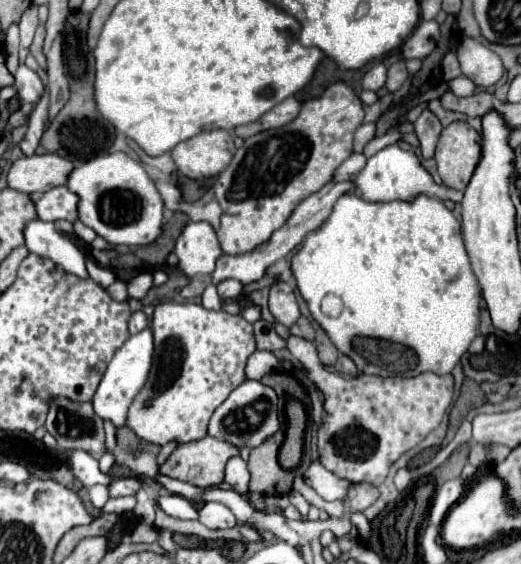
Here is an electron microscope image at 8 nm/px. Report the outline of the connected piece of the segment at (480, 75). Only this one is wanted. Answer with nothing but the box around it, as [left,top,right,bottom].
[458,38,504,88]

